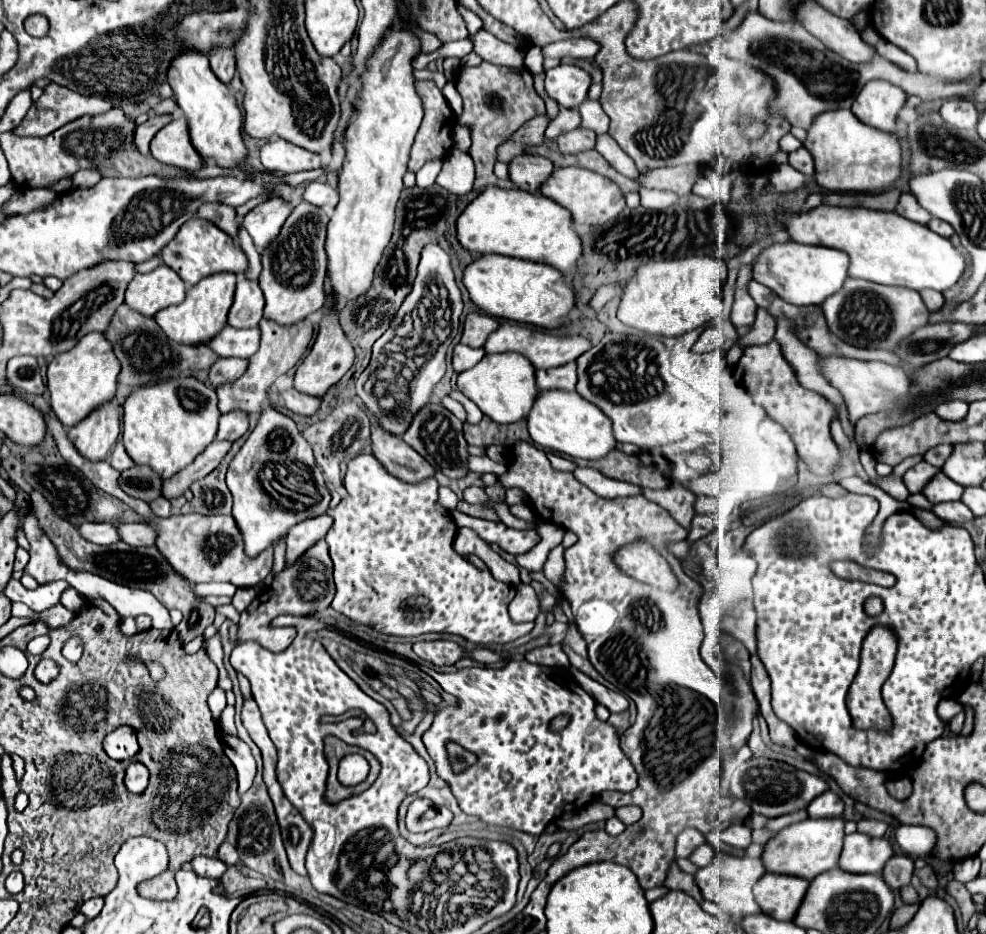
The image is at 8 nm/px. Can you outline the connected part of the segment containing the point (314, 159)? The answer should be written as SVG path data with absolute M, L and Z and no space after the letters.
M274 138L262 146L262 166L268 172L292 174L300 170L320 168L320 156L310 154L308 150L302 150L300 146L294 146L282 138Z

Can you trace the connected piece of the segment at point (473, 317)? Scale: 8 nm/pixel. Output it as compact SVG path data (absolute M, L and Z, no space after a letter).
M472 312L464 320L464 330L462 330L462 342L472 346L472 348L482 348L488 334L498 328L498 320L494 320L488 314L482 312Z

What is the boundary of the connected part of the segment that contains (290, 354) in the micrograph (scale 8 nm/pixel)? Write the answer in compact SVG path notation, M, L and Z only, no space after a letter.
M262 318L260 324L260 348L256 354L252 354L248 358L248 368L246 374L242 374L238 380L226 384L226 386L218 386L216 394L218 394L218 410L222 414L230 412L230 410L244 410L244 412L260 412L262 404L266 404L268 400L268 390L272 386L272 382L286 374L290 368L294 368L298 364L298 360L304 356L310 340L312 340L312 322L310 320L300 320L292 326L280 326L274 320Z

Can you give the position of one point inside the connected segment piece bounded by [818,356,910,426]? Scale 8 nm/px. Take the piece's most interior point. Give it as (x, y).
(868, 387)

